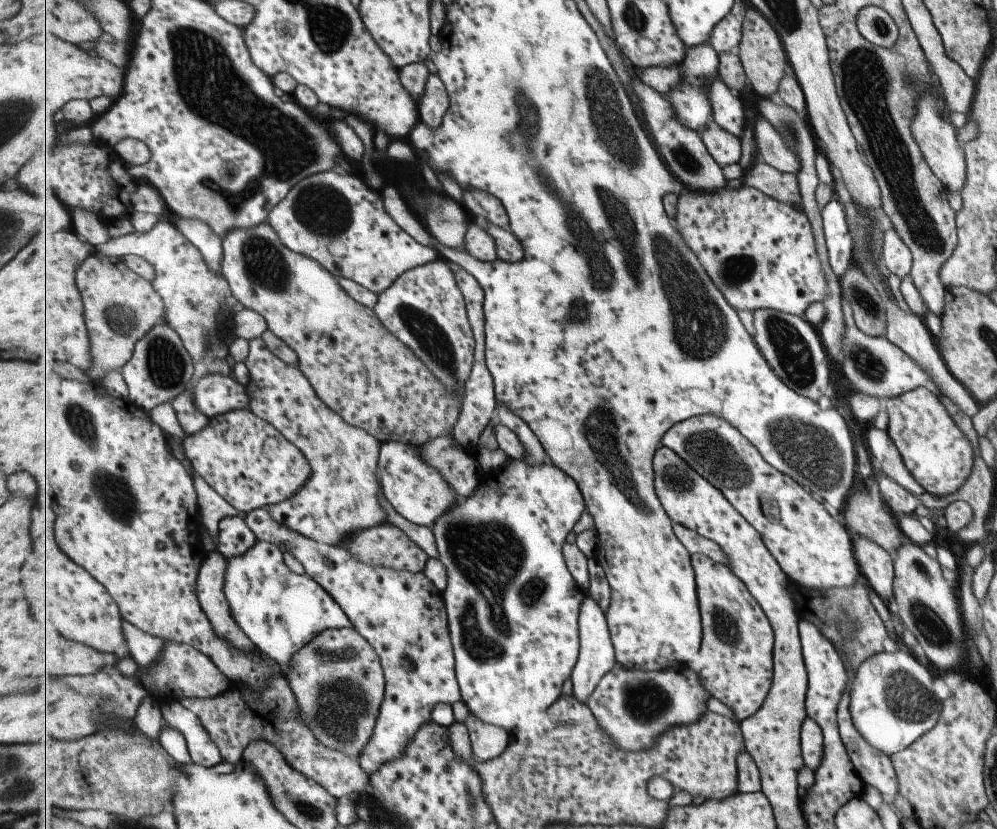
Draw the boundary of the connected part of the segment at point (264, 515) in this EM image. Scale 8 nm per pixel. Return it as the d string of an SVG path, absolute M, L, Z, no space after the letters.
M263 508L247 513L246 521L259 541L289 550L321 586L326 587L351 618L353 627L378 651L386 672L386 697L375 734L366 753L357 760L367 774L379 772L387 762L407 754L407 746L429 724L435 706L462 700L456 670L450 618L443 591L424 573L407 572L356 559L345 548L311 540L271 516Z

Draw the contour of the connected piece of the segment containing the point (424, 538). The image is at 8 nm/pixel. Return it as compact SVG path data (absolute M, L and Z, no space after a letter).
M381 492L381 504L387 512L387 522L397 528L401 528L401 532L405 532L415 544L419 544L429 558L438 558L439 553L436 548L435 536L433 530L428 526L423 526L421 524L414 524L403 518L398 512L394 510L394 507L388 502L383 492Z

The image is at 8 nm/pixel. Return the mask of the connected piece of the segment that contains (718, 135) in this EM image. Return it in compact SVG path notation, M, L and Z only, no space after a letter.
M719 123L707 126L700 134L710 153L722 167L741 160L741 138L725 130Z

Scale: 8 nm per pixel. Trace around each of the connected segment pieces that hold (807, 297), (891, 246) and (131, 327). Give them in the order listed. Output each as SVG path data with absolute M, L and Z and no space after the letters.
M725 186L715 192L693 192L679 194L677 216L673 220L691 250L698 254L709 278L723 292L723 296L738 310L775 309L804 316L803 310L811 302L822 302L830 296L828 279L818 254L813 226L801 206L789 206L771 198L763 191L746 186Z
M893 227L881 234L879 263L889 273L903 278L909 274L911 255Z
M96 252L82 264L78 286L86 304L86 324L90 332L93 368L86 370L98 382L107 374L120 370L134 357L136 345L166 316L162 295L146 278L125 266L120 258Z

